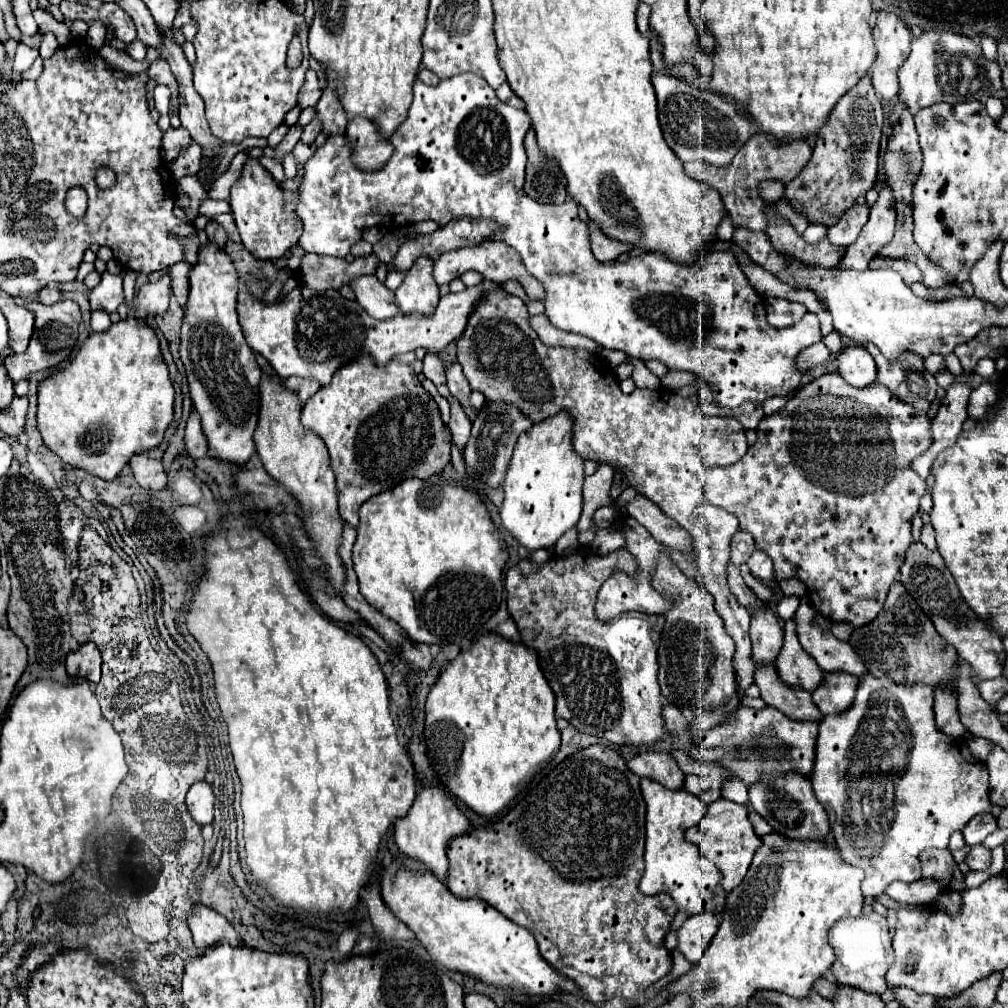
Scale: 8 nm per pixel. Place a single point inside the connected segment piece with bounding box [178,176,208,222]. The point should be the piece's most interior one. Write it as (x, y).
(190, 185)

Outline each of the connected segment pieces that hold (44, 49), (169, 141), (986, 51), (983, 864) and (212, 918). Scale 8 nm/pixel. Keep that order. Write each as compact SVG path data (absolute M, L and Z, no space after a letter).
M53 32L44 34L44 39L39 47L39 56L45 60L50 58L54 52L59 48L59 44Z
M170 128L164 138L162 138L162 156L166 160L176 160L180 156L180 150L188 148L192 142L190 134L186 132L186 128Z
M982 38L982 56L988 58L990 62L996 62L998 52L996 52L996 40L994 38Z
M974 846L970 856L966 858L966 864L972 868L972 870L988 870L990 868L990 850L986 850L984 846Z
M194 906L190 916L188 916L188 926L190 926L190 932L194 936L194 944L200 952L218 944L220 940L226 940L234 948L242 944L240 936L230 926L230 922L222 914L214 912L212 908Z

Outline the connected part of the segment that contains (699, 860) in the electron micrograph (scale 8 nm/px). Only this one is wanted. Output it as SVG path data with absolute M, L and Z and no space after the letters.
M642 778L642 794L648 806L648 814L646 814L646 850L644 850L646 868L638 886L640 892L644 894L666 892L674 900L678 912L684 912L688 916L700 914L704 910L716 912L714 890L720 886L722 876L710 860L702 858L702 854L694 844L684 840L684 832L702 820L706 806L698 796L692 796L686 790L672 792L648 778Z

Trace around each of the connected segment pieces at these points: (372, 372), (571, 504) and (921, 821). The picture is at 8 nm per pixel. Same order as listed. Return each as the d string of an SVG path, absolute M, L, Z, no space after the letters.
M414 352L396 356L388 368L374 368L370 360L354 360L302 408L302 426L320 436L330 452L338 480L338 510L352 528L358 526L358 508L368 498L408 478L426 480L442 474L450 464L450 428L444 426L434 398L422 388L414 360Z
M560 412L558 416L552 416L542 424L534 424L530 432L518 438L518 444L514 448L514 454L508 466L506 480L502 484L504 502L500 506L500 518L502 518L504 530L512 534L512 538L528 550L552 548L560 536L564 536L570 528L576 526L580 518L582 484L584 484L584 460L580 456L574 456L570 448L570 416L566 416L566 412Z
M870 672L862 676L854 700L854 708L850 712L842 712L842 716L826 716L820 724L820 734L818 734L818 744L816 744L816 764L814 764L814 776L812 776L812 788L820 804L824 804L828 816L830 816L830 826L832 826L832 836L836 840L836 846L840 850L842 860L846 860L850 866L860 866L866 872L866 878L862 880L862 892L864 896L880 896L890 882L902 880L902 882L914 882L920 880L920 860L918 854L926 848L946 848L948 838L952 832L962 830L974 816L978 814L988 814L992 812L992 804L988 798L988 776L986 768L966 750L966 738L952 738L942 734L936 724L934 724L934 690L928 688L926 684L914 684L906 686L900 682L892 682L890 678L876 678Z

